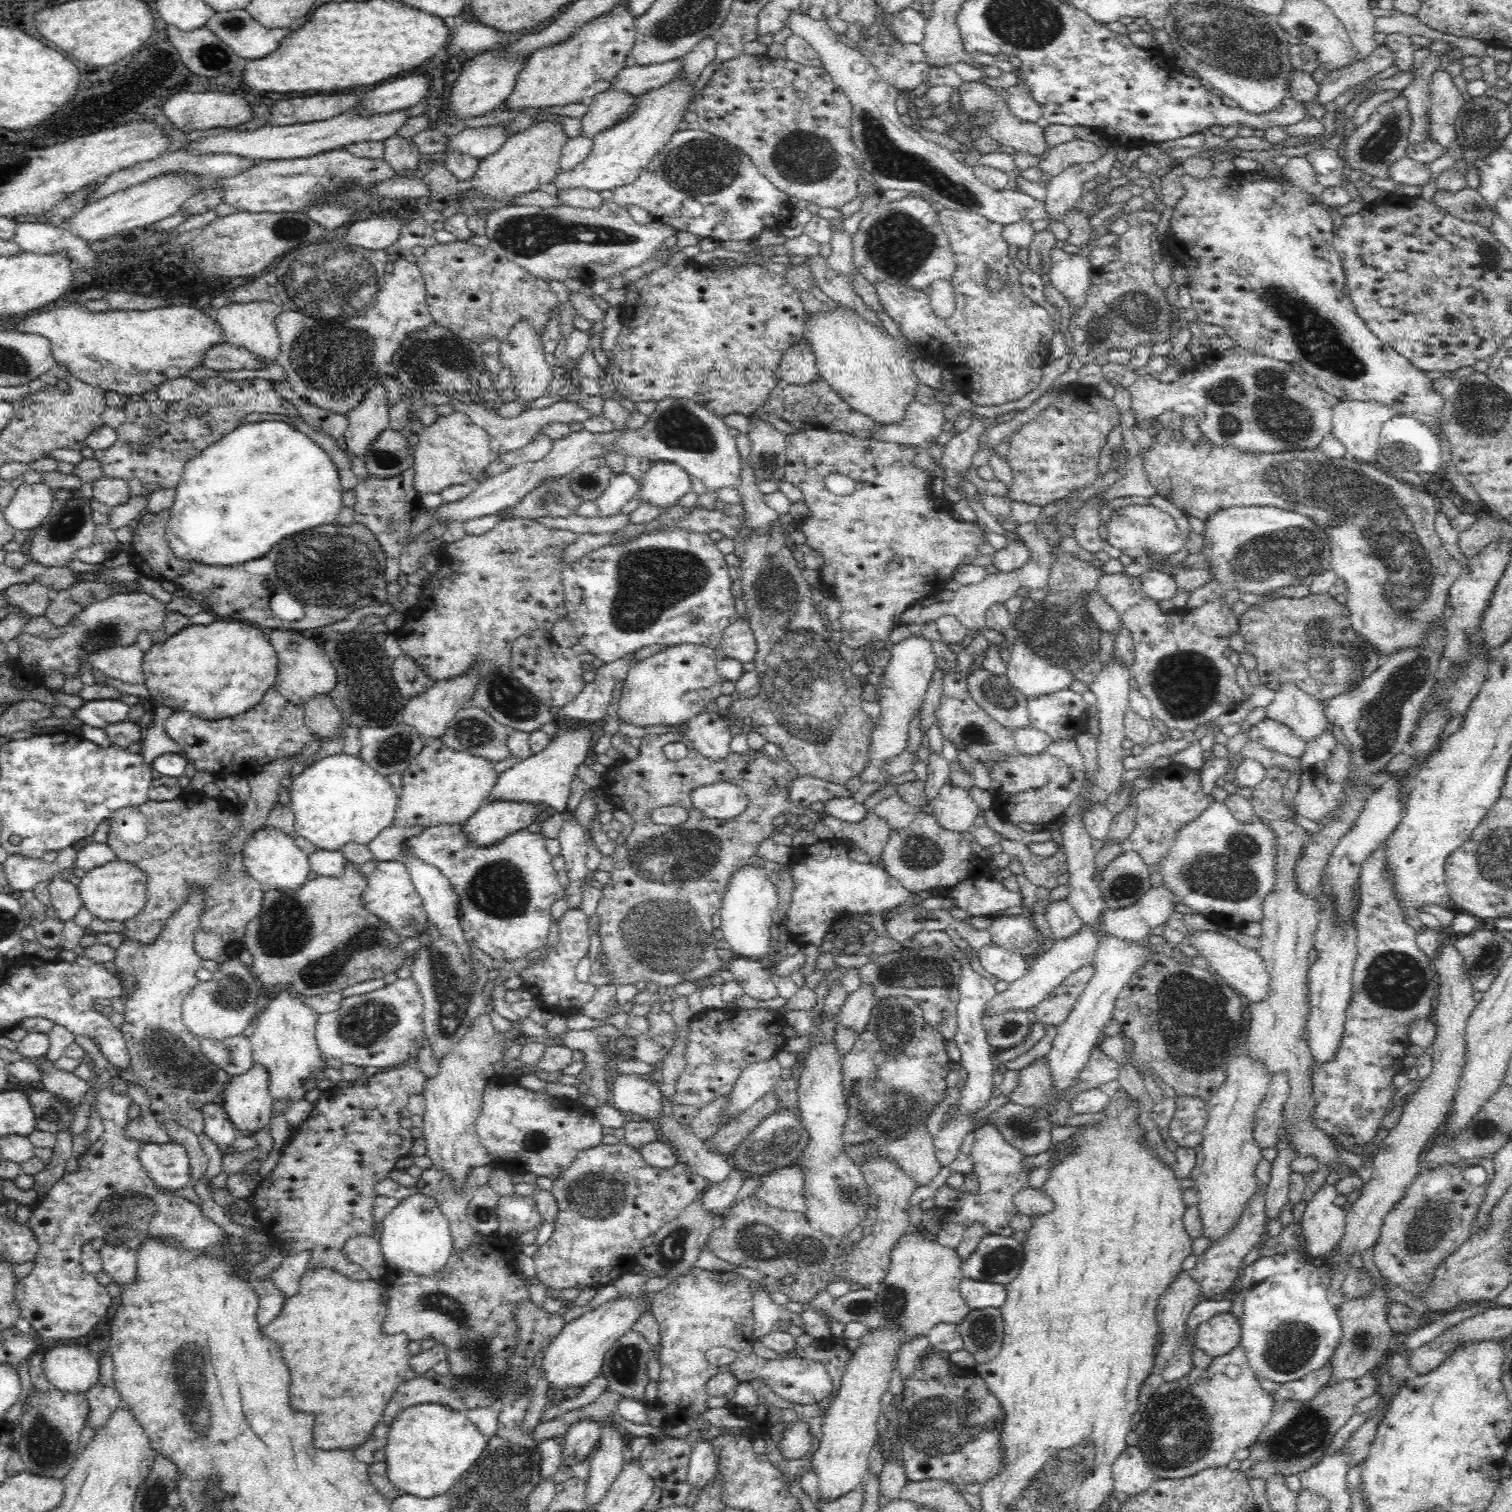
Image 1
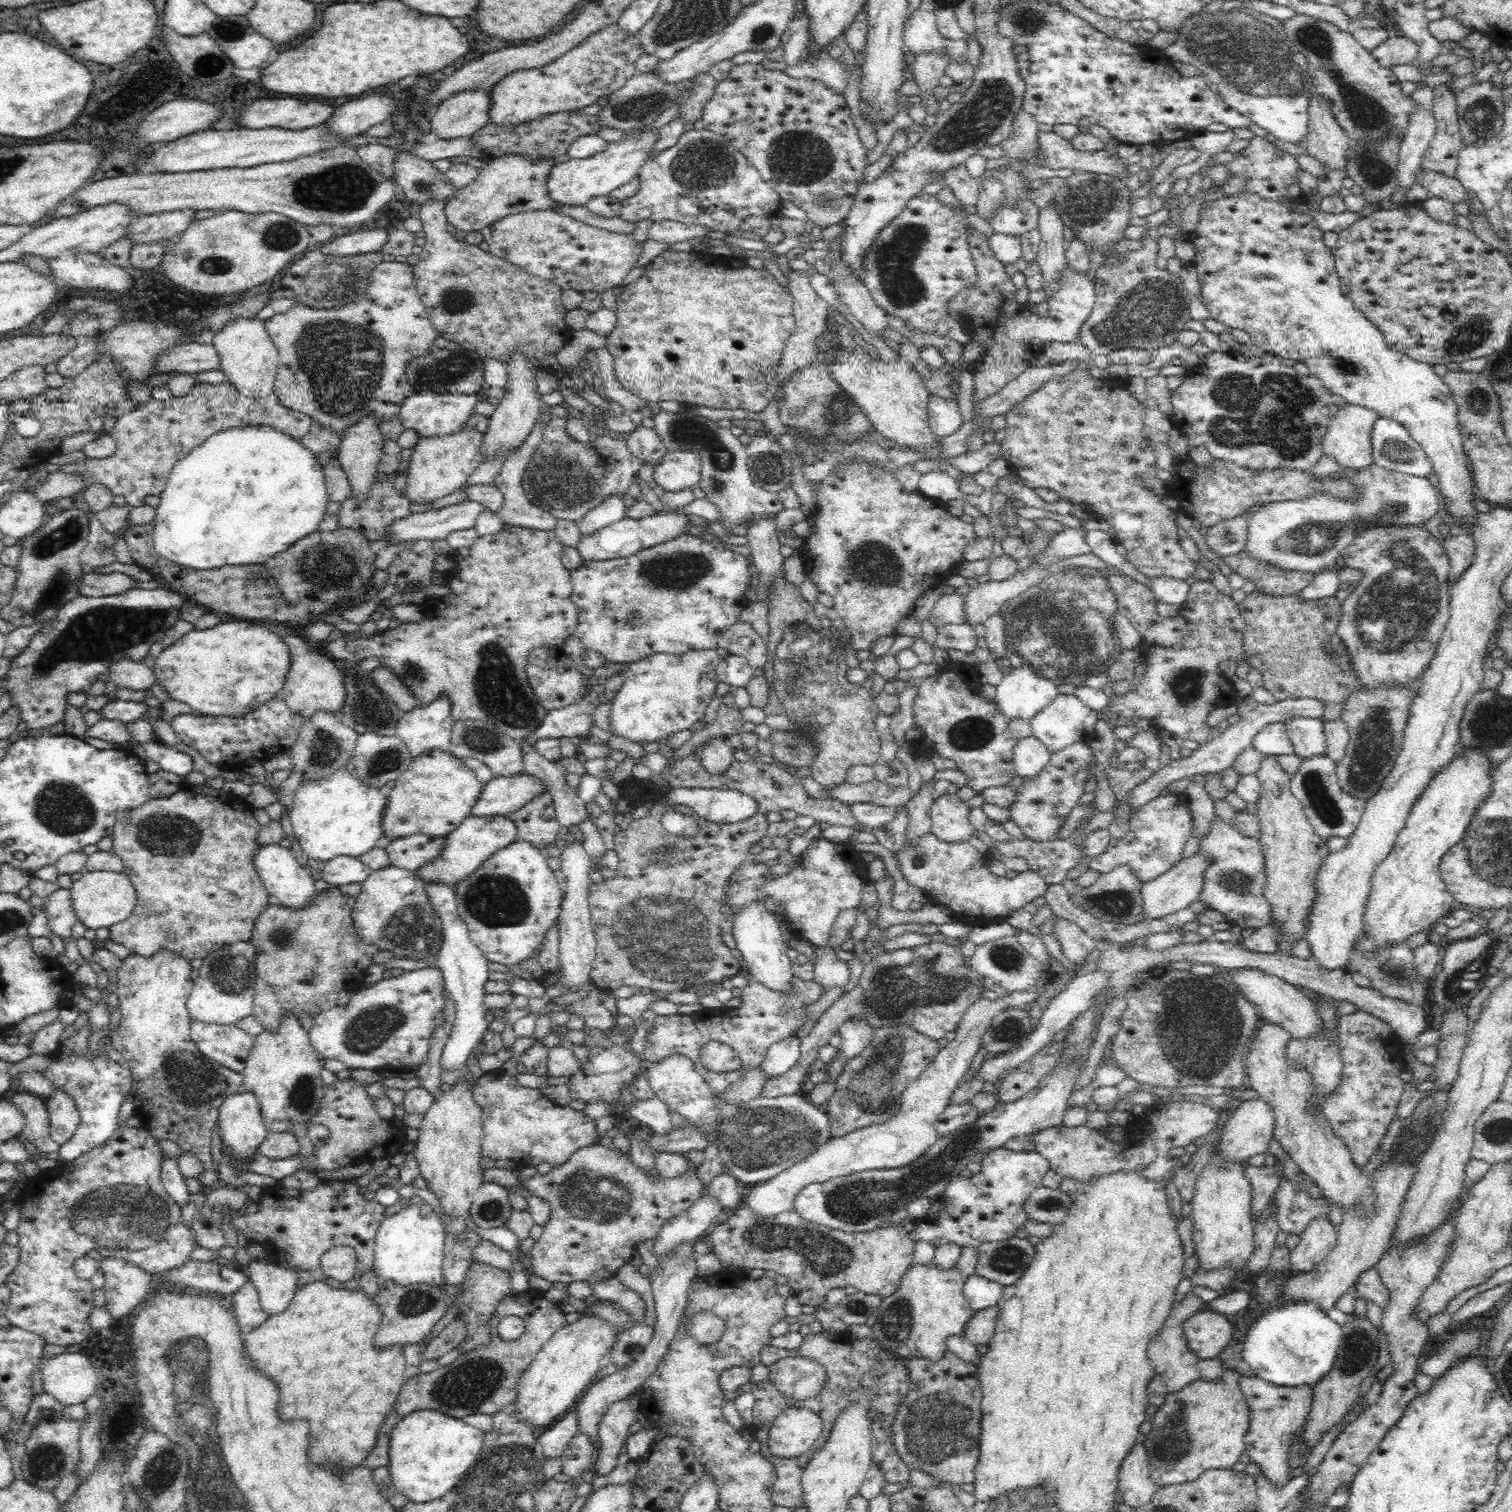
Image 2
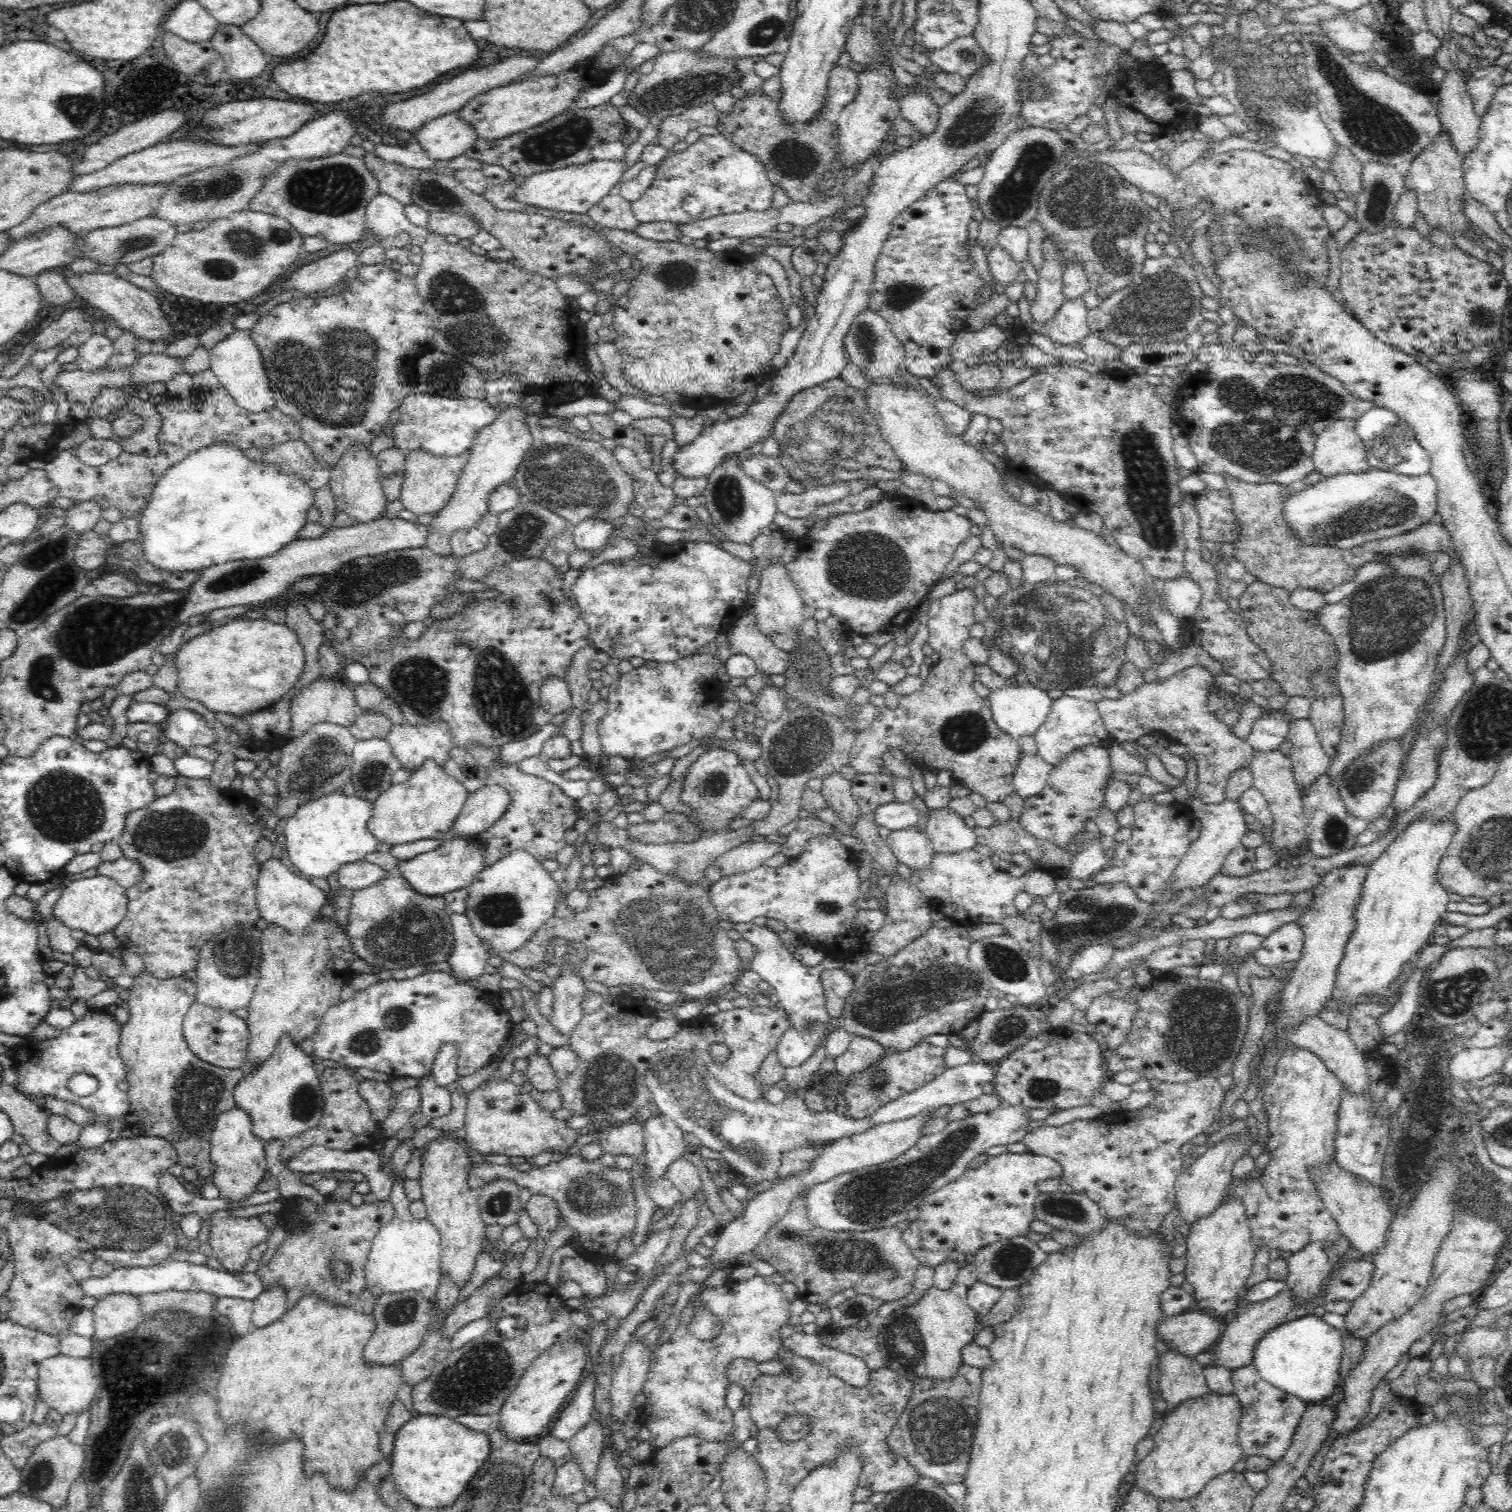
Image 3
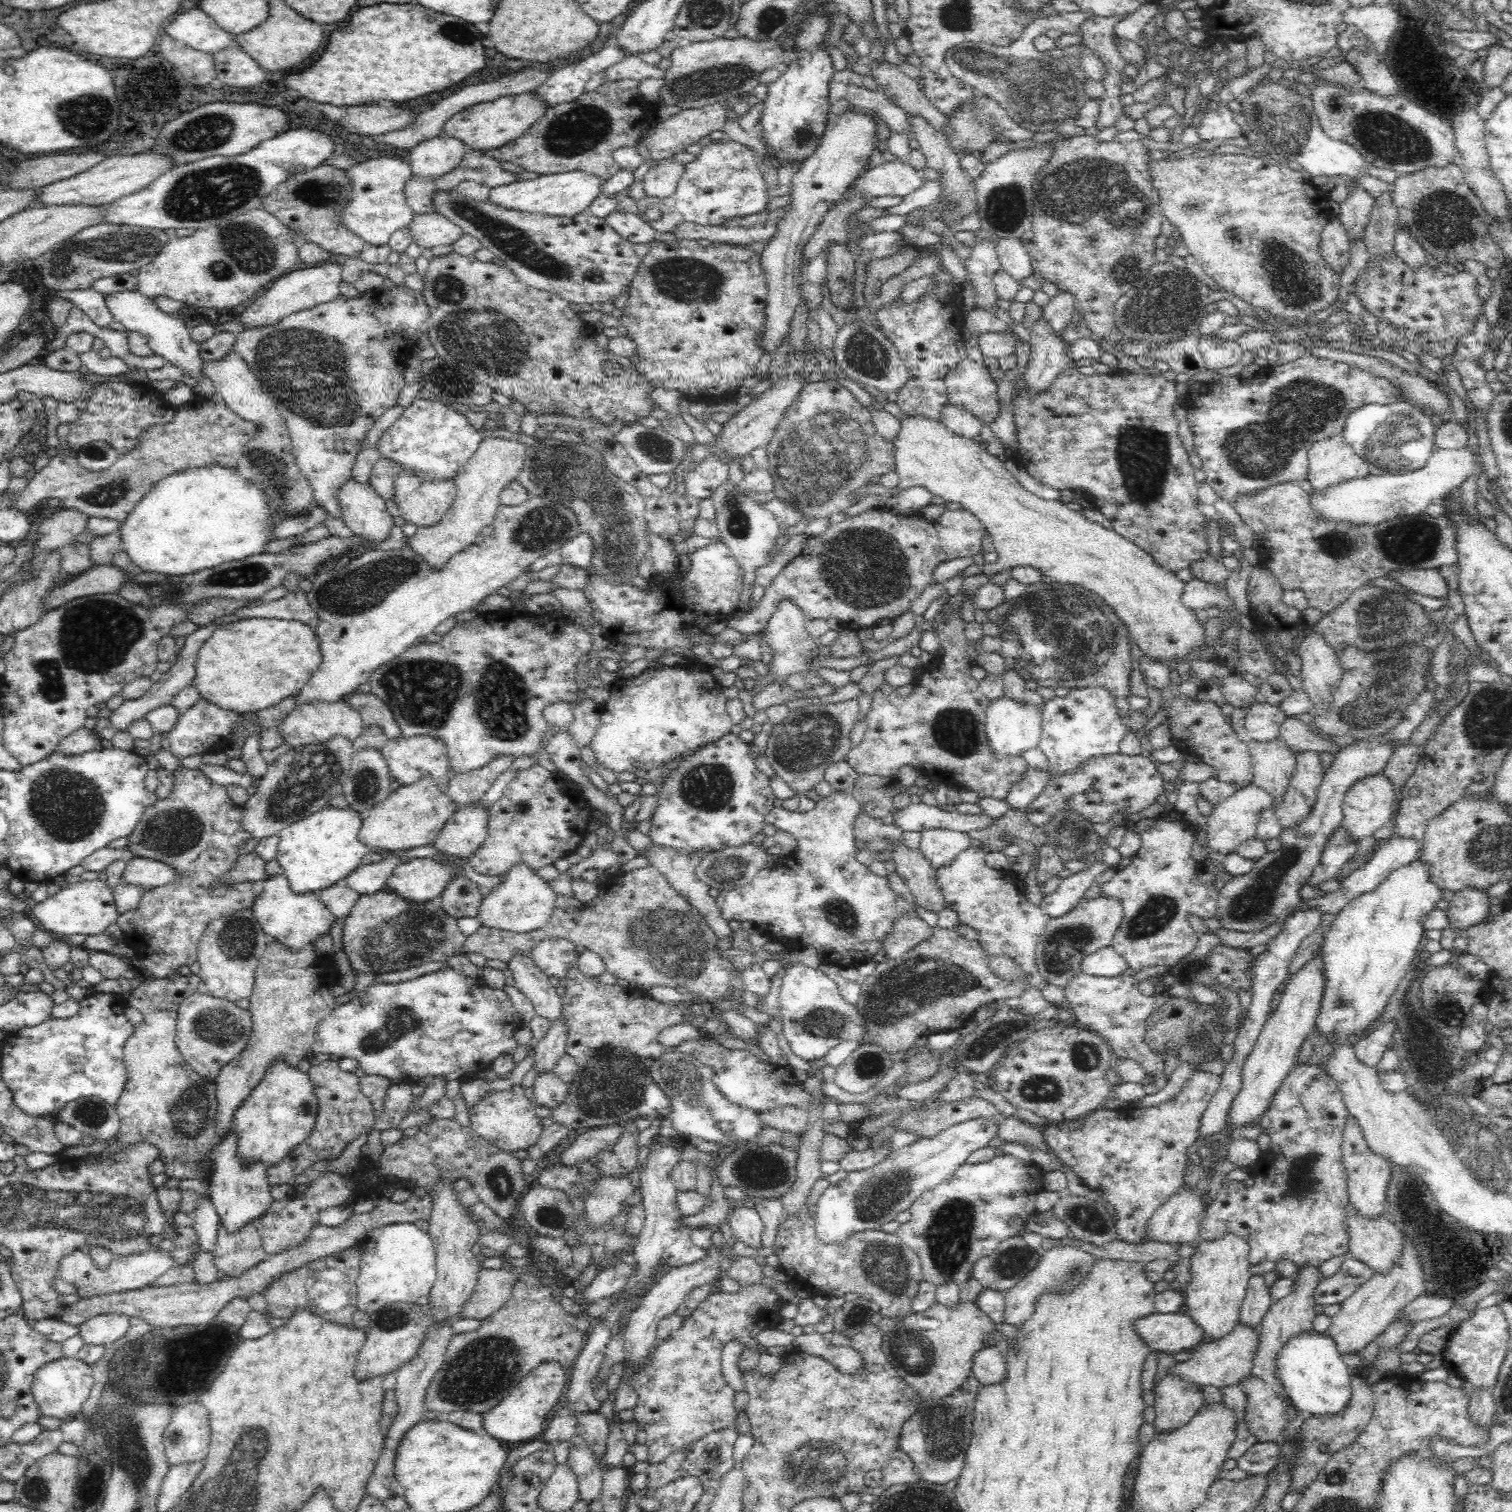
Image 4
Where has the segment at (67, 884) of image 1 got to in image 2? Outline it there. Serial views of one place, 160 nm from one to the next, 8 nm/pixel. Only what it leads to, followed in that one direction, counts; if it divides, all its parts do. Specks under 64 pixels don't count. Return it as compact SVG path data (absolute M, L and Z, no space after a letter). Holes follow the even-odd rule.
M59 888L46 898L48 926L54 937L70 939L76 921L75 910L71 904L70 889Z

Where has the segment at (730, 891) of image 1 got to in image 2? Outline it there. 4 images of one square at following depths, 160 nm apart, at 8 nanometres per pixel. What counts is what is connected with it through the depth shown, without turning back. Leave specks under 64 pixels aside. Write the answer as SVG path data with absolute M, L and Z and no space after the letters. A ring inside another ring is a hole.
M763 899L750 900L738 908L730 920L732 937L742 955L747 974L772 990L792 994L792 964L786 955L787 944L782 940L775 913L764 905Z

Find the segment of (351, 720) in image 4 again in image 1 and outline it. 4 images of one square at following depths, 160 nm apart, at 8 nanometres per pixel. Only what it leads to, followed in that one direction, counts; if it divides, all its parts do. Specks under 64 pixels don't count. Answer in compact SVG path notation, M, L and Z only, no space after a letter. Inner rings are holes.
M273 629L266 631L277 654L278 667L275 688L290 703L305 705L317 695L328 695L337 683L337 673L329 657L316 644L314 638L304 637L298 631Z

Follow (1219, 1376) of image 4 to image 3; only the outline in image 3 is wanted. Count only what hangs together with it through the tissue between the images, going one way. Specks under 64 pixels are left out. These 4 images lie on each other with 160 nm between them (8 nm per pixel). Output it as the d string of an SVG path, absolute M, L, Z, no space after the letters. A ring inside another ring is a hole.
M1348 1244L1346 1252L1340 1254L1339 1258L1341 1259L1338 1262L1332 1264L1329 1276L1321 1285L1318 1294L1308 1302L1308 1307L1296 1306L1295 1295L1291 1294L1291 1288L1287 1286L1284 1286L1282 1292L1278 1291L1276 1296L1272 1296L1272 1298L1268 1298L1262 1302L1240 1305L1231 1319L1227 1321L1222 1336L1219 1337L1218 1342L1215 1344L1214 1348L1212 1348L1212 1352L1215 1354L1215 1363L1213 1366L1223 1366L1233 1371L1241 1366L1252 1365L1254 1348L1257 1346L1257 1343L1260 1342L1260 1338L1265 1336L1266 1332L1280 1326L1280 1324L1290 1322L1307 1314L1314 1315L1316 1308L1323 1306L1324 1302L1326 1302L1325 1290L1327 1286L1330 1286L1330 1280L1336 1278L1348 1264L1358 1262L1358 1260L1364 1260L1366 1256L1360 1254L1359 1251L1356 1251L1354 1247Z

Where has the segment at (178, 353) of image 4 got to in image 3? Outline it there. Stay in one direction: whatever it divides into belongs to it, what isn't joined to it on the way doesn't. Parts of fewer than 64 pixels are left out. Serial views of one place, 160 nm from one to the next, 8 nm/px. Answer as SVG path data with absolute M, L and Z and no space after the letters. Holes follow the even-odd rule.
M65 266L61 274L74 294L86 299L94 309L104 310L104 313L112 316L116 324L122 326L124 331L134 333L138 338L146 338L146 340L172 340L174 338L174 330L170 322L166 320L164 312L160 310L160 304L156 302L152 292L120 277L115 270L99 272L96 269L90 272L74 272Z

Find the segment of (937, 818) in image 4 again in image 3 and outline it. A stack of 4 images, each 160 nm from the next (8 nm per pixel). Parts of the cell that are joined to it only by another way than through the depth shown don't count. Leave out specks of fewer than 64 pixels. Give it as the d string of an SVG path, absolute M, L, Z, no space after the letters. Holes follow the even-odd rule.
M897 801L880 806L873 811L871 816L876 825L884 826L884 828L889 828L892 831L904 830L908 826L914 826L920 818L918 810L910 803Z

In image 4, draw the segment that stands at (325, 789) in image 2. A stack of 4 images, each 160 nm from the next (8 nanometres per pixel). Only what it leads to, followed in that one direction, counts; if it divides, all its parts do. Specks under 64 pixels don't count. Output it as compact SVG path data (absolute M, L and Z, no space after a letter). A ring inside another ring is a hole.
M328 806L282 828L275 858L284 868L283 873L296 895L317 892L320 888L345 879L362 864L368 853L376 852L374 848L367 847L358 840L362 821L361 815L351 808Z

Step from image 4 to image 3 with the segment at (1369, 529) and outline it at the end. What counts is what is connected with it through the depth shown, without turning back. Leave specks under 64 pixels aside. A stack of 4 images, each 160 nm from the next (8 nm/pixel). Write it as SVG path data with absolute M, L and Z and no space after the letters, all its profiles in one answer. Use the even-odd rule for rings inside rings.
M1228 474L1222 475L1222 478L1231 492L1233 511L1242 528L1238 542L1233 543L1231 558L1240 561L1246 573L1254 576L1256 581L1286 589L1289 593L1299 586L1326 593L1334 586L1352 580L1362 564L1379 561L1382 555L1406 555L1422 551L1433 556L1436 552L1444 550L1449 553L1454 549L1447 528L1432 522L1419 525L1400 536L1366 541L1349 549L1339 549L1333 545L1306 545L1292 532L1292 526L1285 520L1285 500L1280 497L1278 483L1250 484Z

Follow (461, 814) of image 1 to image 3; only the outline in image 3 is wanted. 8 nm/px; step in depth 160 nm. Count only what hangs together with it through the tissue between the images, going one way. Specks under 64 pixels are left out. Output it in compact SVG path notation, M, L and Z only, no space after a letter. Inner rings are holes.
M427 759L420 768L411 771L410 777L402 784L391 785L374 803L371 817L367 824L368 830L384 844L396 846L416 842L416 840L438 839L444 841L454 821L458 818L461 808L466 804L470 792L459 782L458 779L446 773L446 769L440 766L434 759Z

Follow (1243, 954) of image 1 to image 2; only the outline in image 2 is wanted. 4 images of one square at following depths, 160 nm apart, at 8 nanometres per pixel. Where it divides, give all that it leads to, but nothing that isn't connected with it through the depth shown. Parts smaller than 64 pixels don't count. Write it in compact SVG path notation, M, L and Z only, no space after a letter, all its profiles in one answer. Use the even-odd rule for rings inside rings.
M1249 966L1232 969L1229 972L1229 978L1232 978L1232 983L1238 987L1238 991L1246 1000L1260 1008L1262 1016L1267 1018L1268 1022L1279 1024L1285 1028L1290 1032L1292 1039L1308 1038L1320 1030L1320 1026L1322 1026L1320 1013L1316 1011L1310 997L1304 995L1293 984L1272 974L1266 974L1261 968L1250 968Z

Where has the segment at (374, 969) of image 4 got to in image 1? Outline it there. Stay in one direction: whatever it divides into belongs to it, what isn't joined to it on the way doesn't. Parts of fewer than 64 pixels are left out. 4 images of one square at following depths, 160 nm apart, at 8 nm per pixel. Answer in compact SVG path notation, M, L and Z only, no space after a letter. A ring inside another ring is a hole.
M398 860L379 861L367 877L367 885L361 896L363 908L379 916L402 940L421 936L427 932L426 911L422 899L412 882L405 864Z

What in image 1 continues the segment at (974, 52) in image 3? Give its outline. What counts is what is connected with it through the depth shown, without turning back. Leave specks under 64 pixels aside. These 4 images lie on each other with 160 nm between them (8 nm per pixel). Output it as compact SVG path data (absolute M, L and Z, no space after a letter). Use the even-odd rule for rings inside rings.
M904 8L896 15L888 16L888 29L894 39L910 44L918 44L923 39L926 18L916 10Z

